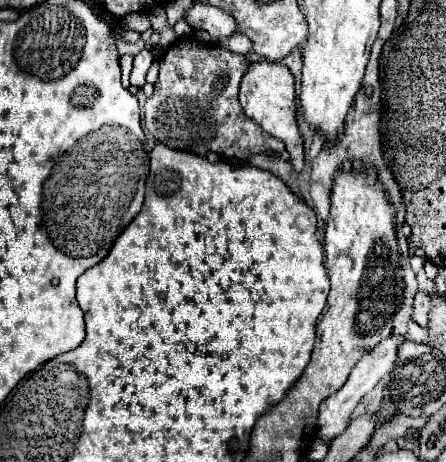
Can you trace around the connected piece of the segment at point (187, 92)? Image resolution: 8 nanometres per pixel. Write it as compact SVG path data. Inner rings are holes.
M196 37L174 41L160 61L160 75L154 83L154 95L144 103L146 129L166 147L196 155L214 151L228 159L248 161L258 153L282 153L284 143L248 119L238 103L240 79L248 67L250 61L246 55L220 49L218 45L206 45Z

